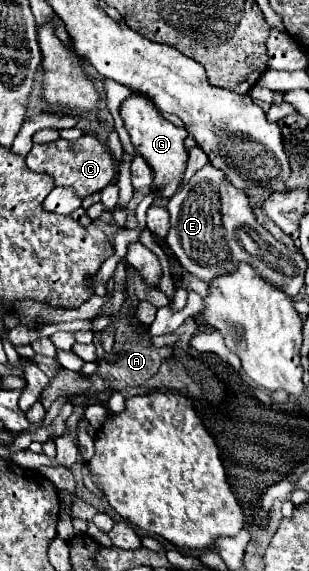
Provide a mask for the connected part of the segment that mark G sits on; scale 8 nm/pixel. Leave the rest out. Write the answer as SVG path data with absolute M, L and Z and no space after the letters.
M133 92L129 98L125 98L119 112L131 136L133 146L155 172L155 182L151 188L155 188L163 198L173 196L181 184L185 162L187 162L187 150L183 148L183 140L187 138L187 132L183 128L173 126L167 118L163 118L157 106L147 96L141 96L139 92Z

